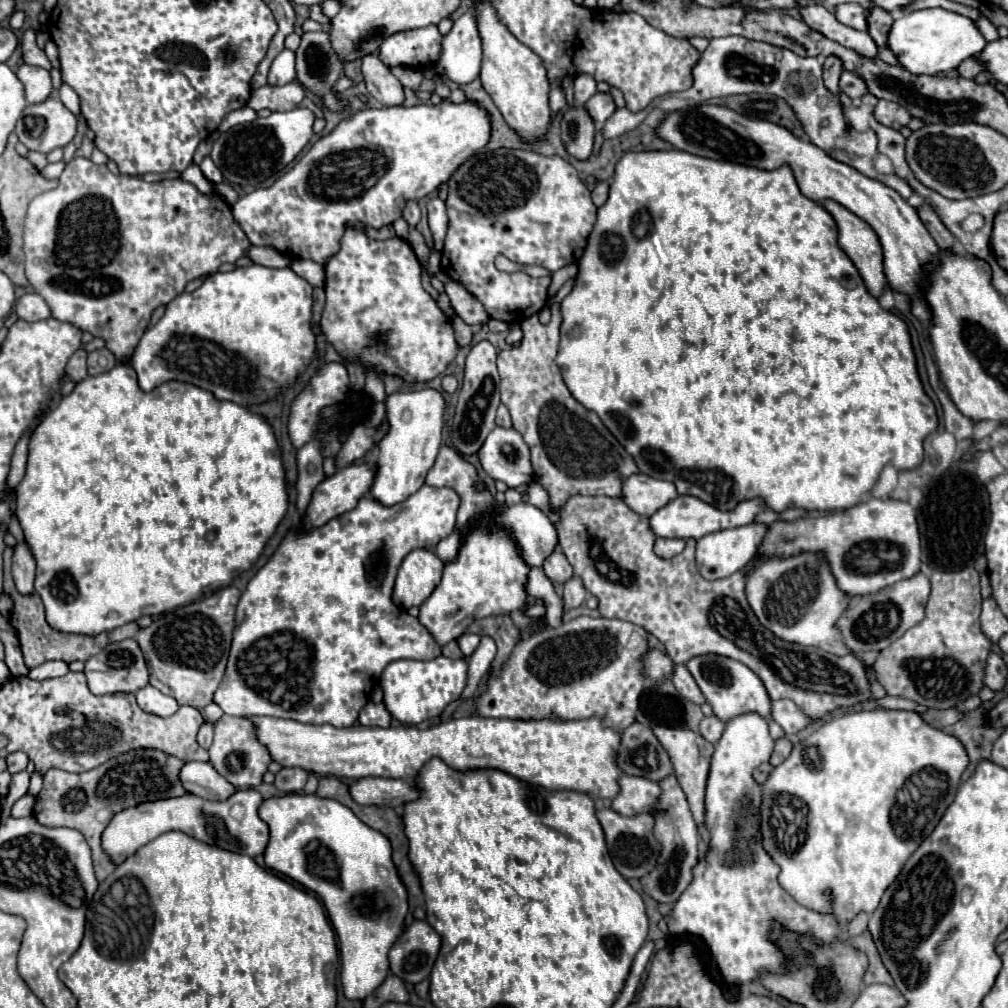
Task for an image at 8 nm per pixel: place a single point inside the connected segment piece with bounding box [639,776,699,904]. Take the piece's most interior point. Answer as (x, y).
(675, 829)

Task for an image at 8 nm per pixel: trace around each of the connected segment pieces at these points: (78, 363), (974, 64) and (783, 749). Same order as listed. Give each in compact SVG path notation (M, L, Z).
M79 348L67 362L67 368L65 368L65 376L73 382L81 382L83 378L87 378L87 366L85 366L85 358L87 358L87 352L83 348Z
M969 58L957 66L957 72L961 78L975 78L979 72L983 72L983 66L975 58Z
M781 738L781 740L777 740L775 742L775 750L773 750L773 754L771 754L771 760L769 760L769 764L771 766L777 766L777 764L781 764L789 754L791 754L791 748L793 748L793 744L787 740L787 738Z

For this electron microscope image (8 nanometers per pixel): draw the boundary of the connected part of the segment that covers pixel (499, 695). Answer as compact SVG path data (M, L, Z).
M579 616L575 620L563 622L559 628L547 626L545 630L541 630L535 636L523 638L523 642L513 648L513 652L511 652L511 656L507 660L507 666L503 666L497 672L497 676L491 676L487 692L477 698L477 710L479 710L481 716L489 716L489 718L517 718L517 720L543 720L543 718L549 718L549 720L581 720L581 718L599 718L605 728L613 728L615 732L623 732L629 724L635 722L635 714L637 714L637 706L639 706L639 694L641 694L643 684L645 684L645 676L641 672L641 658L643 658L643 654L647 650L649 650L647 632L641 626L635 626L631 622L617 620L617 618L609 620L609 618Z

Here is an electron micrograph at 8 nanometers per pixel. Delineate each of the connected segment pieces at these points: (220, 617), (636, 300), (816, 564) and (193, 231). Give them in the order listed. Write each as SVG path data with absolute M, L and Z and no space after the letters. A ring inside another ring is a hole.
M235 586L221 588L199 602L163 614L151 626L139 630L135 640L139 642L149 666L149 684L163 694L173 696L179 706L189 704L205 708L213 702L213 694L227 666L239 596L241 592Z
M677 149L663 150L663 152L627 152L627 154L623 154L623 158L619 160L619 164L615 168L615 176L613 176L611 190L609 190L609 200L599 208L597 222L595 222L593 232L589 236L587 248L585 248L585 252L579 260L577 284L573 286L571 294L567 294L561 302L561 314L563 314L561 342L559 342L559 352L557 352L555 364L561 368L563 380L569 388L569 392L573 394L573 398L601 418L601 422L609 428L609 432L613 432L613 436L619 440L619 444L633 456L635 464L639 466L639 470L643 474L647 474L651 478L671 480L677 486L679 494L697 496L703 502L707 502L707 504L711 504L719 510L725 510L725 512L733 510L739 502L751 500L751 498L761 498L765 502L765 506L771 508L773 512L783 512L787 508L801 508L801 510L807 510L807 512L829 512L829 510L839 510L839 508L853 508L863 500L863 496L867 492L871 492L871 488L875 486L883 466L893 464L897 470L913 470L913 468L921 466L923 456L925 456L923 440L925 440L925 436L935 432L937 424L939 424L935 404L925 394L923 384L921 384L919 374L917 374L917 358L915 358L915 352L913 352L913 346L911 346L911 336L909 336L907 324L899 316L895 316L893 312L883 310L879 306L877 298L867 292L857 268L853 266L849 256L837 244L837 226L835 226L833 216L821 204L805 198L799 192L797 182L795 182L793 172L791 172L789 166L781 166L777 170L765 172L765 170L757 170L757 168L749 168L749 166L741 166L741 164L733 164L733 162L725 162L725 160L701 158L701 156L681 152ZM639 224L649 226L647 234L643 238L635 236L635 230L637 230ZM575 328L579 328L579 336L571 334Z
M801 552L789 558L771 558L757 566L745 584L747 600L765 628L785 642L815 646L837 656L849 654L841 642L837 620L849 606L849 596L843 594L827 566L827 562L813 552Z
M63 172L55 190L31 200L23 240L27 280L45 298L53 318L103 338L117 360L131 358L155 308L179 296L187 282L215 274L223 262L237 262L251 246L219 194L201 194L181 178L145 182L113 172Z

